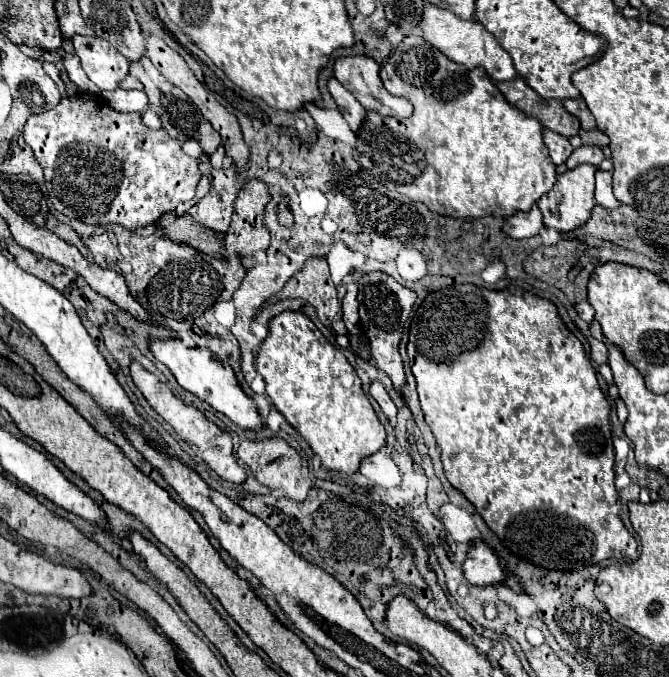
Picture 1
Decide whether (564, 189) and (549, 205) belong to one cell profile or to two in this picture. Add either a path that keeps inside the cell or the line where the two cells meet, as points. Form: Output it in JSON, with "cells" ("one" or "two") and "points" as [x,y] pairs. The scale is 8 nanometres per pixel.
{"cells":"one","points":[[556,191]]}

